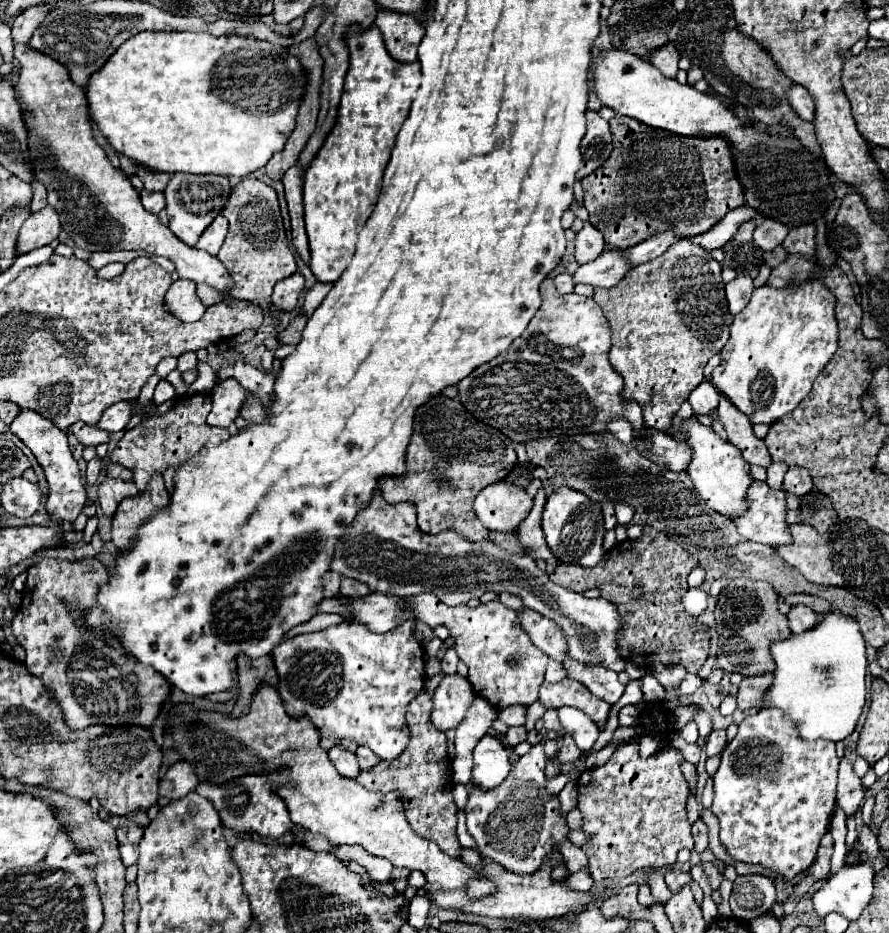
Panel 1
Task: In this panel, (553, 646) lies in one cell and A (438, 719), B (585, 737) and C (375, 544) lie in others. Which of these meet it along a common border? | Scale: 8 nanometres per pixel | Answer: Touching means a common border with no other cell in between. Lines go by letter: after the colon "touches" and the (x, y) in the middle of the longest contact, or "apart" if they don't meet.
A: apart
B: apart
C: touches (553, 622)

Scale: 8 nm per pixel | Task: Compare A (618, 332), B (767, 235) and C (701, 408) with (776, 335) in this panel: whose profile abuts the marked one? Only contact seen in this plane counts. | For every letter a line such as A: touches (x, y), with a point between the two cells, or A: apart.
A: touches (728, 336)
B: apart
C: touches (714, 385)

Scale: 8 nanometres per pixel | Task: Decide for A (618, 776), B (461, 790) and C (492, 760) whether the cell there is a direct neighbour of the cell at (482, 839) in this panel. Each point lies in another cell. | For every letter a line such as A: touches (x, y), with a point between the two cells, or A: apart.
A: touches (585, 856)
B: touches (466, 798)
C: touches (495, 785)

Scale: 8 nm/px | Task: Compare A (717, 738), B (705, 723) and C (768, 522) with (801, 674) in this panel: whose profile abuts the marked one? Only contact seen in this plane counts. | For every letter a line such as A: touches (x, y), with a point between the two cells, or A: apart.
A: apart
B: apart
C: apart

